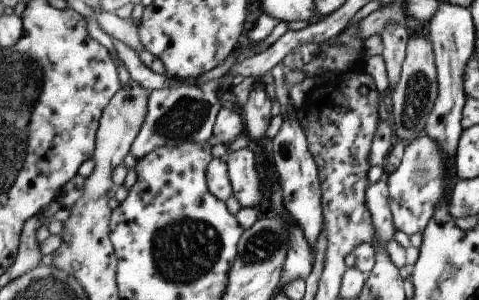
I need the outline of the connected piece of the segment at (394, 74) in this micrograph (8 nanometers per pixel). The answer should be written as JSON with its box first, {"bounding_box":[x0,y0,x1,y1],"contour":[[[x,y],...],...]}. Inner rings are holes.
{"bounding_box":[380,22,409,89],"contour":[[[388,22],[380,33],[383,44],[382,58],[388,79],[389,89],[393,89],[400,76],[400,67],[404,58],[409,32],[406,28]]]}

